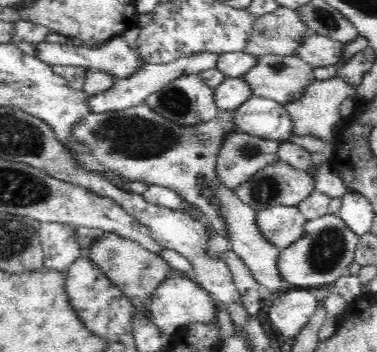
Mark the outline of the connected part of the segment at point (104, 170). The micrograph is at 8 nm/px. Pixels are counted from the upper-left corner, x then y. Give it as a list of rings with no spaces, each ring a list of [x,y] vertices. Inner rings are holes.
[[[142,101],[140,105],[120,111],[92,112],[75,127],[73,135],[88,146],[87,152],[76,155],[86,169],[107,178],[121,175],[128,182],[146,181],[150,185],[168,187],[181,195],[188,205],[198,208],[205,223],[212,226],[216,234],[230,241],[221,205],[215,199],[215,189],[226,188],[218,175],[217,157],[226,137],[238,131],[234,114],[225,109],[219,109],[212,119],[180,125]]]

